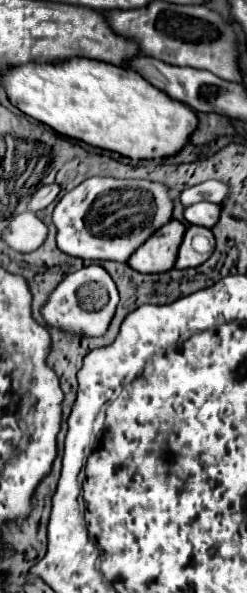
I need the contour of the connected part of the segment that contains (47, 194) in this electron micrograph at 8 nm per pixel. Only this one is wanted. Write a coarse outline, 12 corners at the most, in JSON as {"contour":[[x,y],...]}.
{"contour":[[43,185],[31,195],[27,209],[33,213],[59,195],[59,185]]}

